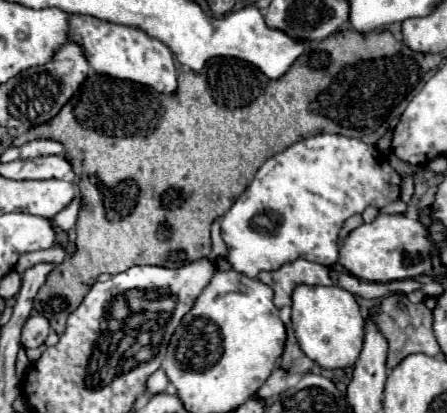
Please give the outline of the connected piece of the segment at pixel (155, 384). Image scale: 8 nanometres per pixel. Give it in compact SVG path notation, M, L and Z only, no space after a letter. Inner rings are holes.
M159 369L159 371L155 371L155 373L149 377L149 381L147 381L147 395L151 395L151 393L163 393L167 385L169 385L169 379L167 379L165 371Z

